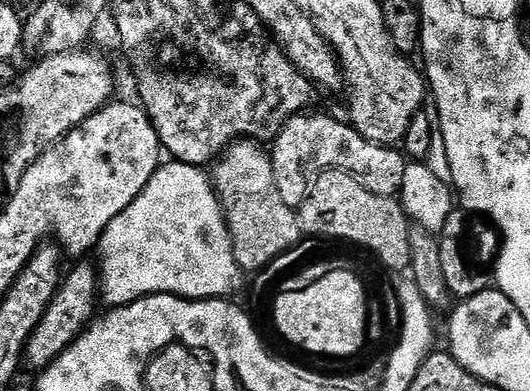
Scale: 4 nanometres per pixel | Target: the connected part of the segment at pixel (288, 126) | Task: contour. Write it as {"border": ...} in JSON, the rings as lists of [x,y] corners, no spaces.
{"border":[[[307,114],[291,116],[278,128],[279,136],[276,137],[275,144],[270,144],[269,147],[273,177],[277,177],[277,189],[280,190],[281,201],[285,201],[285,205],[296,209],[302,207],[315,178],[323,171],[336,169],[348,171],[362,179],[378,195],[395,197],[400,194],[409,159],[398,146],[366,139],[350,122],[342,123],[327,115]]]}

